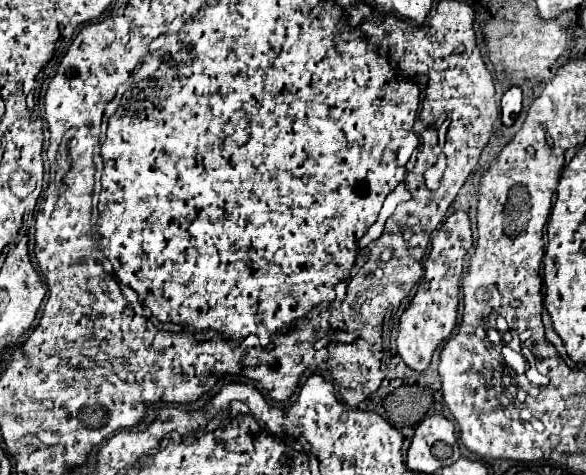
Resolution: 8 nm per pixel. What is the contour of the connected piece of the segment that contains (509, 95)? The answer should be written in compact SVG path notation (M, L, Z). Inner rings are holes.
M518 86L510 88L504 96L502 96L502 122L504 126L512 126L516 116L522 110L522 90Z

